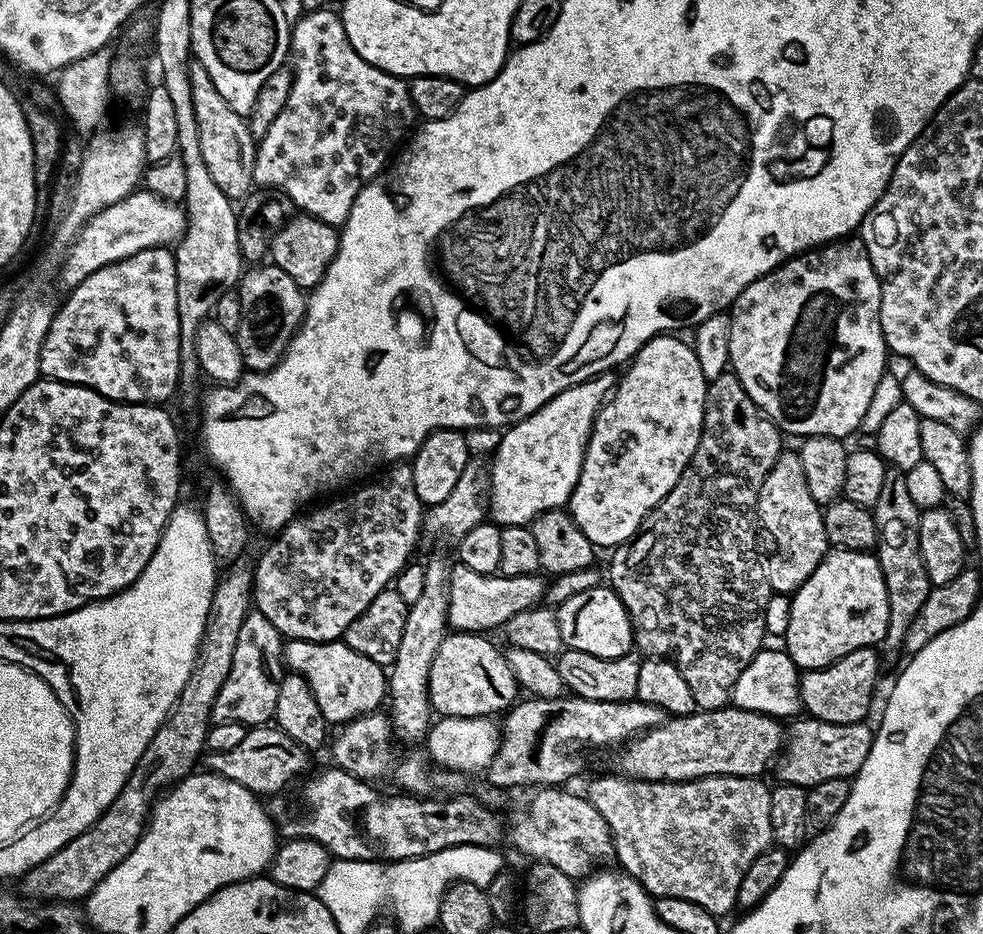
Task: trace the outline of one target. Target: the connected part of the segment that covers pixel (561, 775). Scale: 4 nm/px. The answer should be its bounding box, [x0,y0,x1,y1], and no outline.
[486,694,666,788]

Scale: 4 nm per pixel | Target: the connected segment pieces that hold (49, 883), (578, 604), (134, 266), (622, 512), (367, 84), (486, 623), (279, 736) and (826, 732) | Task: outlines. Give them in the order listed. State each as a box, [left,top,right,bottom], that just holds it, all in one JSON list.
[[19,558,252,902],[555,586,633,658],[40,247,180,405],[566,334,710,550],[252,10,418,226],[448,562,546,633],[206,726,309,798],[774,718,874,789]]

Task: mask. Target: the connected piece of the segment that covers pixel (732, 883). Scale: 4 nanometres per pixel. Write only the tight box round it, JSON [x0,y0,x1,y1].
[586,774,773,918]

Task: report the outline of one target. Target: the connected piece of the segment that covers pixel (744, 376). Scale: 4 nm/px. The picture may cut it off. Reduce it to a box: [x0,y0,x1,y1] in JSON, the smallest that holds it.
[728,238,886,438]

